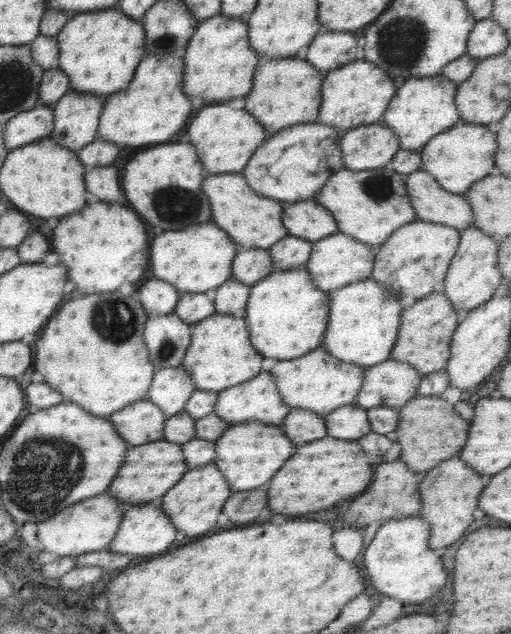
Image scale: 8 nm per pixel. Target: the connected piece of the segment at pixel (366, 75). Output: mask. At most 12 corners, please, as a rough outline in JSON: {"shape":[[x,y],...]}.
{"shape":[[373,63],[326,73],[317,122],[377,124],[398,87]]}

